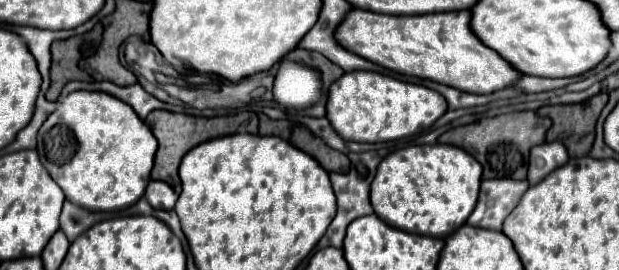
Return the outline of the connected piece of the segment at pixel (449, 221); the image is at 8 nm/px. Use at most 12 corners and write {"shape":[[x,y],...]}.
{"shape":[[449,144],[379,164],[375,214],[447,238],[473,212],[479,162]]}

